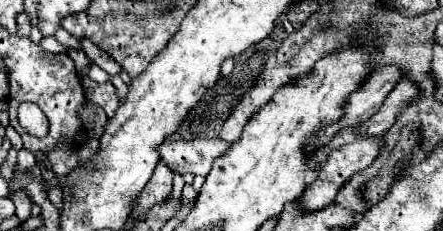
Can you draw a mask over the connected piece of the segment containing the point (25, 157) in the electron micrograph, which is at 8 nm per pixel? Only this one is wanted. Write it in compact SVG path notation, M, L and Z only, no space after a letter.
M22 148L18 152L17 167L19 170L31 170L35 168L36 160L34 155L27 149Z

